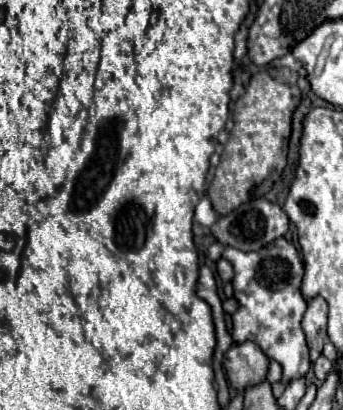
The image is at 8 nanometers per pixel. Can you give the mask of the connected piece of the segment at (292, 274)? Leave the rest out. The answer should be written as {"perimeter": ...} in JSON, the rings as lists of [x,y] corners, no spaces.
{"perimeter":[[[277,238],[257,252],[241,252],[227,246],[223,250],[223,258],[229,260],[235,268],[231,284],[233,296],[239,302],[239,310],[233,314],[233,342],[251,340],[269,358],[277,360],[283,368],[283,384],[305,378],[311,368],[309,350],[301,328],[301,318],[307,302],[299,290],[303,280],[303,262],[295,246],[285,238]]]}

